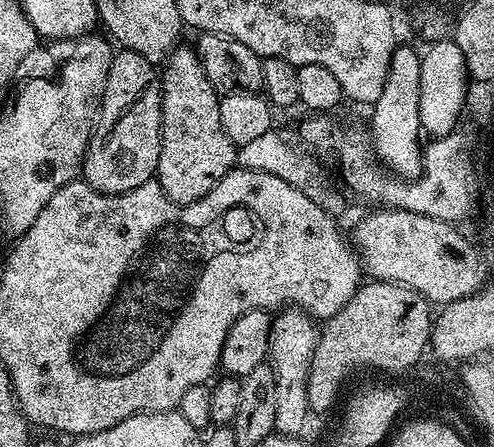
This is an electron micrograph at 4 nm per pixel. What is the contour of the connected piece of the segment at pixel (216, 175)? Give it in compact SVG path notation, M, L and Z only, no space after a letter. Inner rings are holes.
M196 47L174 48L164 61L160 78L161 149L155 179L171 202L190 204L207 195L235 167L238 145L223 134L219 122L219 93L207 82Z

